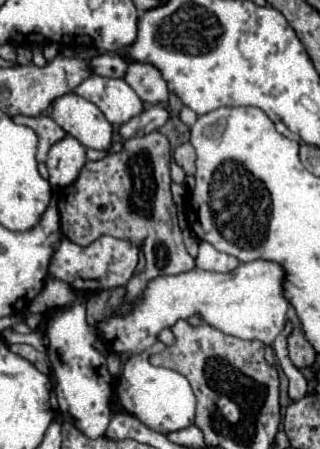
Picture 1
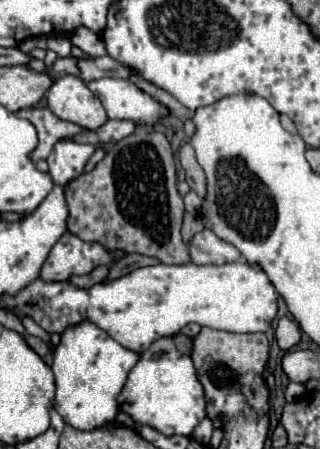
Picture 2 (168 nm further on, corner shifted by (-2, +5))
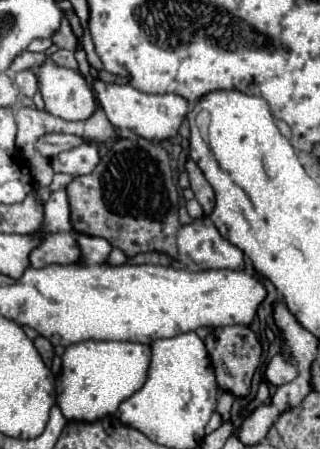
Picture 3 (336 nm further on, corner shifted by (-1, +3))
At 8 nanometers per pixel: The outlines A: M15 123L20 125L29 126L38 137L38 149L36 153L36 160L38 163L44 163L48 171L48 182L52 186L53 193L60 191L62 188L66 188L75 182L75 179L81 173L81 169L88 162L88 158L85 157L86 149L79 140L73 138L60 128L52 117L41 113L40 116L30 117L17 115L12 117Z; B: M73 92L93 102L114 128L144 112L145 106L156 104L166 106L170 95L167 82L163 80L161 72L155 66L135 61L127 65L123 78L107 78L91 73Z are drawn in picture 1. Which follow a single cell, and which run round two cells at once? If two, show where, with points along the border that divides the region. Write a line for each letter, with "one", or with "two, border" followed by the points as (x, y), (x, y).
A: two, border (67, 135), (50, 146), (44, 163)
B: two, border (121, 79), (134, 92), (145, 105)

